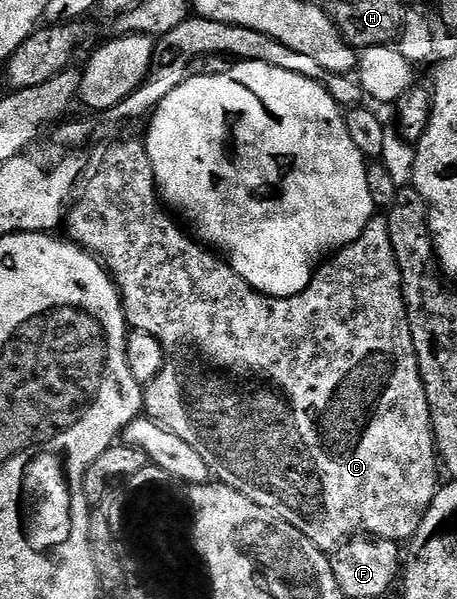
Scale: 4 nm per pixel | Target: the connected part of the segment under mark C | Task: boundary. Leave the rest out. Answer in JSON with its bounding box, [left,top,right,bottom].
[64,140,440,554]

